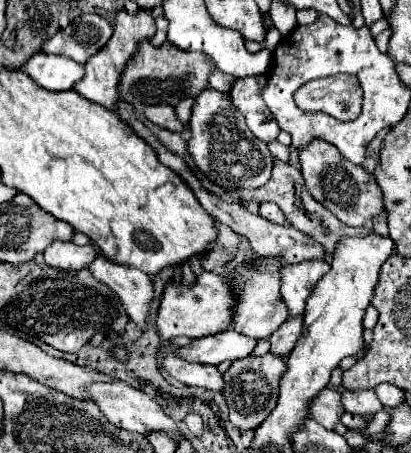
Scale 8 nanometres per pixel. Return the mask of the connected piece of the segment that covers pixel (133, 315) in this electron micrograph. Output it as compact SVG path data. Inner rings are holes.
M97 254L97 258L87 268L99 282L105 282L105 286L109 286L117 298L121 298L121 304L125 306L129 318L139 328L143 328L149 302L153 298L151 278L133 266L111 262L103 254Z

